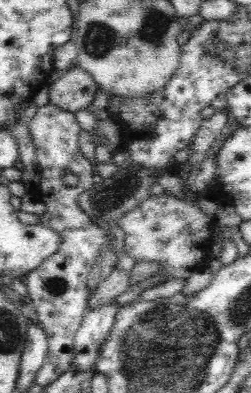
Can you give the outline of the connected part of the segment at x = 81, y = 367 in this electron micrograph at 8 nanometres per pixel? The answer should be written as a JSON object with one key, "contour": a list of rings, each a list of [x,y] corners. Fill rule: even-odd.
{"contour":[[[113,300],[101,308],[86,312],[74,336],[70,366],[75,372],[97,372],[97,358],[103,342],[107,340],[119,307]]]}

